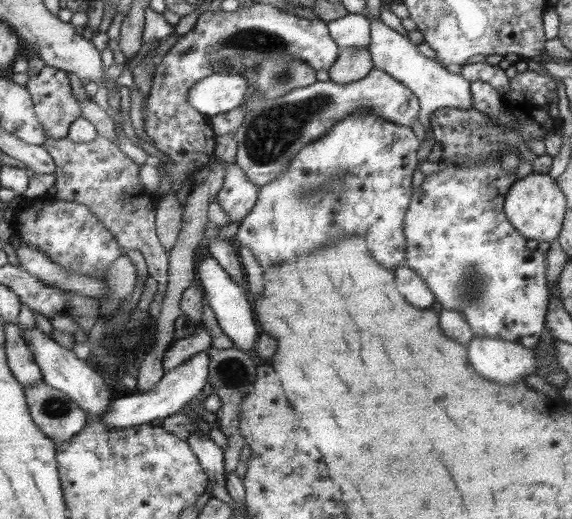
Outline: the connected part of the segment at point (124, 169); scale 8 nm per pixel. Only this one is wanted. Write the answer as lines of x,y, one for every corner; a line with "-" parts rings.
98,136
89,143
77,143
70,137
62,139
48,138
44,148
56,161
57,183
54,200
78,202
88,206
100,218
100,222
110,232
116,244
124,250
136,250
142,254
147,267
147,274
157,282
156,293
148,306
148,316
158,317
160,303
166,293
166,264
169,254
160,246
158,237
154,234
154,216
138,216
138,214
154,214
156,204
150,200
148,206
136,206
138,196
144,194
142,184
138,182
138,165
126,157
116,144
106,138

